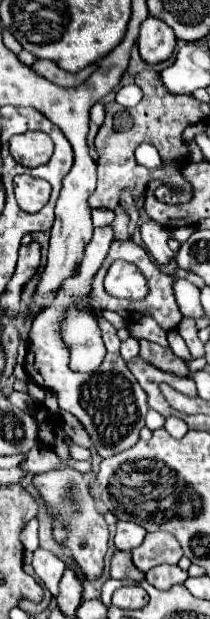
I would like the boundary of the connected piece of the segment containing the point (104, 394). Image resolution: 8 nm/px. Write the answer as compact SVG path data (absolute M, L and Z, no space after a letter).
M111 226L95 228L93 238L85 244L85 256L83 256L79 276L65 280L61 284L61 288L57 290L53 304L49 308L45 308L43 312L39 312L39 316L35 318L31 334L29 334L29 348L27 348L27 358L25 358L25 370L27 370L29 378L37 386L57 392L59 408L63 408L65 412L71 412L83 424L83 428L87 430L87 434L101 458L111 458L111 456L127 450L129 446L133 446L139 440L139 430L145 426L145 414L149 410L147 394L143 392L143 388L139 386L135 376L129 372L129 368L125 366L125 360L119 354L117 330L113 328L113 324L109 320L105 320L101 314L95 316L95 320L101 328L107 356L105 356L103 364L93 372L75 372L69 368L69 356L67 356L67 346L61 338L61 326L63 326L63 318L67 318L69 306L89 302L93 278L107 256L111 240L113 240Z

